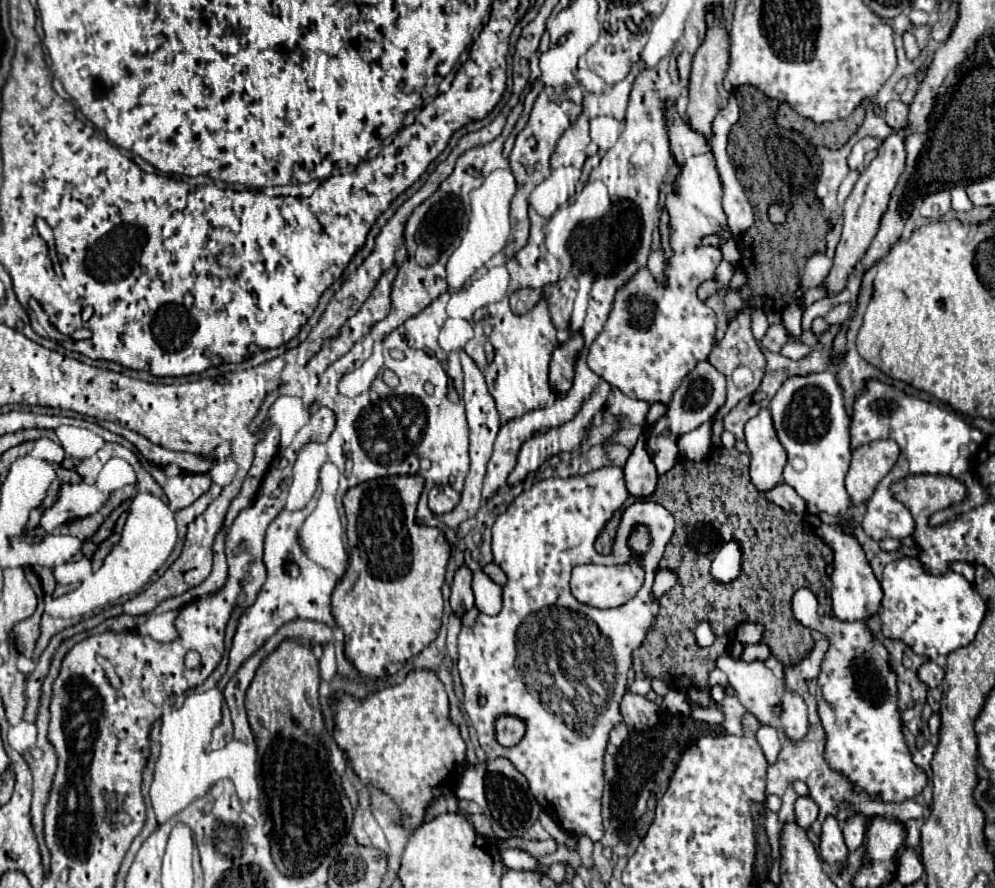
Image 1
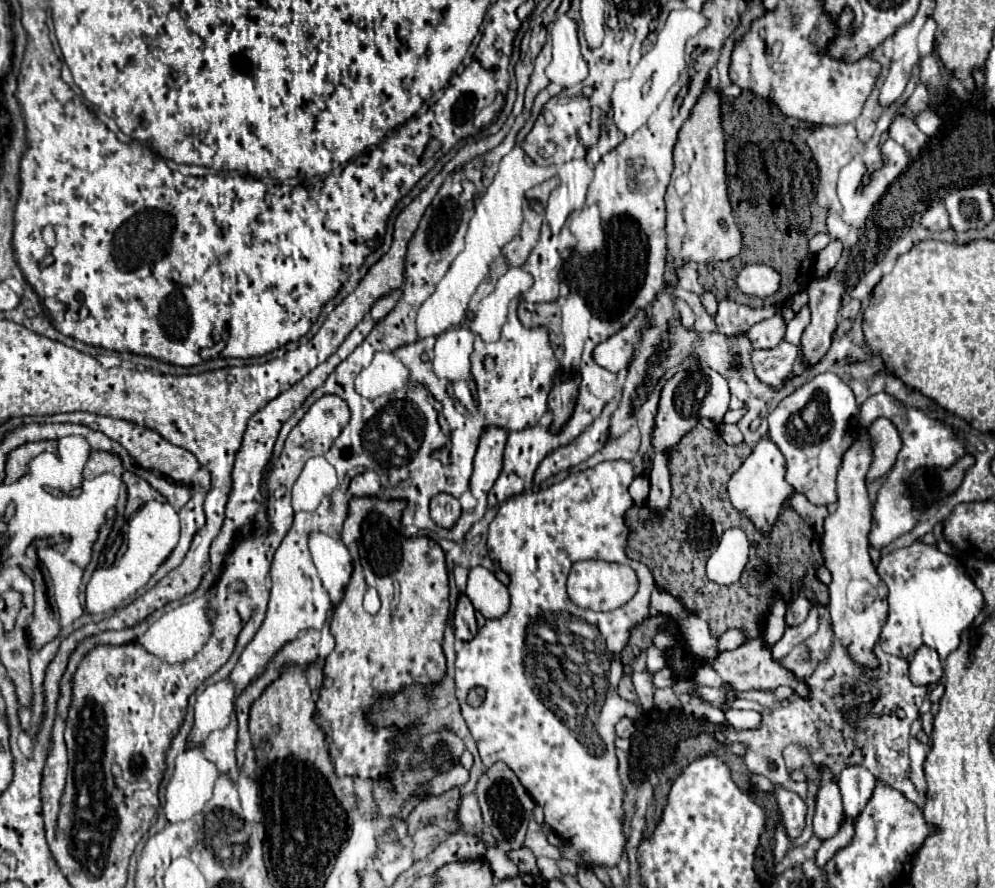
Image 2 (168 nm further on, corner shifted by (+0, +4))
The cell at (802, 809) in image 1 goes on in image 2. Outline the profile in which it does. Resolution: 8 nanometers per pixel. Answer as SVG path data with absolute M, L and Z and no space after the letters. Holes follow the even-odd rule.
M774 785L774 795L776 795L778 807L780 807L782 827L790 839L796 839L804 829L806 805L796 793L784 789L782 785Z

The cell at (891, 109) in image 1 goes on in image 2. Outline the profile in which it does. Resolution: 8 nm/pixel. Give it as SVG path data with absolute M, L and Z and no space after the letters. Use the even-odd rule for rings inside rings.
M896 117L888 131L898 145L906 147L906 153L910 155L910 159L916 159L916 155L924 149L928 141L928 137L918 129L918 125L908 117Z

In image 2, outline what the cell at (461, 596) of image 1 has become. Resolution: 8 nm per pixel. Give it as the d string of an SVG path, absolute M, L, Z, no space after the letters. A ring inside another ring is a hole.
M466 595L458 599L458 607L454 613L454 627L456 627L456 639L462 639L462 641L470 641L478 631L476 619L474 619L474 607Z

